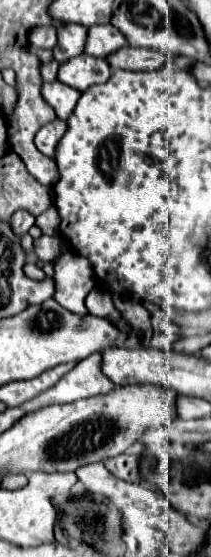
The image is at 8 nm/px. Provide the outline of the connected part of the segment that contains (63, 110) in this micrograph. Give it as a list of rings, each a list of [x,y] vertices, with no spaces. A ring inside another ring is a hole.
[[[53,81],[53,83],[43,83],[43,99],[55,109],[57,117],[67,121],[69,115],[73,113],[79,97],[81,97],[81,91],[69,87],[69,85],[63,85],[61,81]]]

